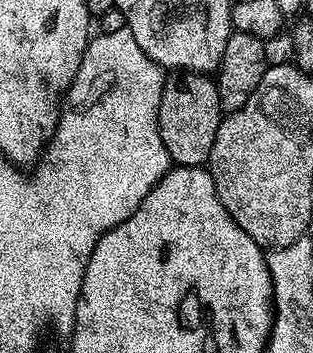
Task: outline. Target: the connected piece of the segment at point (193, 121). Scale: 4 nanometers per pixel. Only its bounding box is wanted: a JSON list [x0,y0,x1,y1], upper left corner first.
[159,71,222,166]

